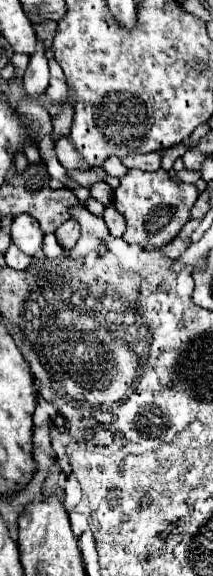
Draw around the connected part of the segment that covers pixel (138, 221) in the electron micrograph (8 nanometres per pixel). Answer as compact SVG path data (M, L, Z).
M129 169L121 177L119 187L113 191L113 203L117 211L125 217L127 229L123 239L141 247L163 247L177 237L181 227L189 221L189 211L197 201L197 187L191 183L179 183L169 177L167 171L159 169L153 173Z

